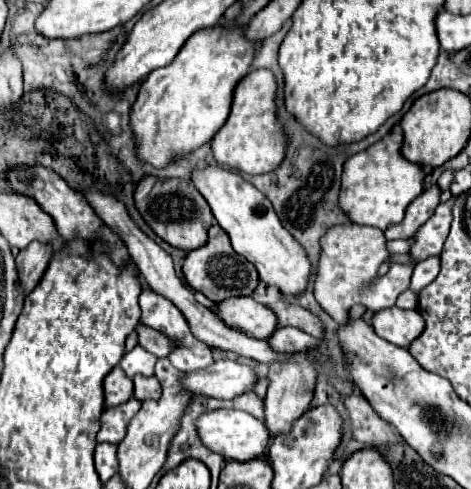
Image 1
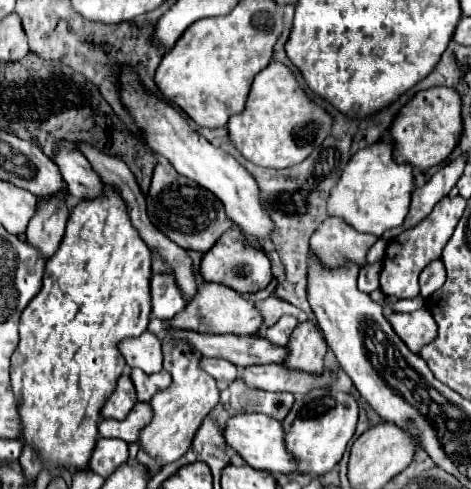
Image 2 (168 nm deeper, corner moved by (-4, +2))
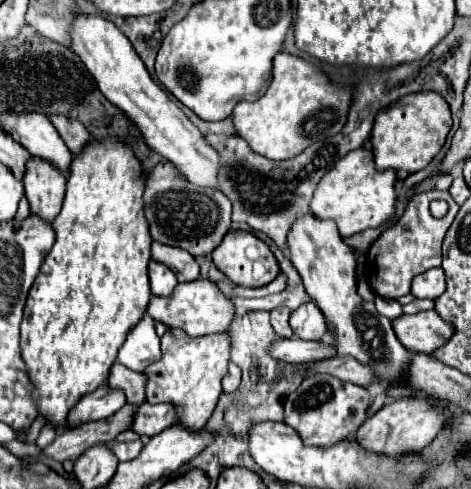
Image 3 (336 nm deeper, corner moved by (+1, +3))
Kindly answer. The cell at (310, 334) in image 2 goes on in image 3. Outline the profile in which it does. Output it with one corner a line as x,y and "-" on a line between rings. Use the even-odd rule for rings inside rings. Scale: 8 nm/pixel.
313,302
303,304
301,308
297,308
291,314
289,320
293,334
299,340
313,340
313,342
321,342
323,336
327,334
327,324
325,318
321,316
321,310
317,310
317,306

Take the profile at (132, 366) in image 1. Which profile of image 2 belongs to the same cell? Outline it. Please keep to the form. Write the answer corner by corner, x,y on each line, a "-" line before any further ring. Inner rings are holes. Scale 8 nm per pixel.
144,331
140,337
122,339
118,349
128,367
140,367
144,373
162,371
162,345
154,333

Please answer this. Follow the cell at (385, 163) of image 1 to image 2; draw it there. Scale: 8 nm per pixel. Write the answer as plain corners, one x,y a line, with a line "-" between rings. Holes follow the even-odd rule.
378,141
370,147
360,149
354,153
354,157
348,161
340,181
330,191
326,209
330,217
344,219
350,227
354,227
360,233
372,233
380,237
386,229
400,227
408,207
410,207
410,193
414,187
412,167
410,165
398,165
392,159
392,143
390,141

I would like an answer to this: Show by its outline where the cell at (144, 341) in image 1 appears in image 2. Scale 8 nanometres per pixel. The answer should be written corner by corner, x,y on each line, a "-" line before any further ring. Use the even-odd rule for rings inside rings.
170,329
178,341
186,341
196,347
204,357
222,357
240,369
250,365
266,365
266,363
284,363
288,349
270,343
264,337
256,335
208,335
194,331
178,331

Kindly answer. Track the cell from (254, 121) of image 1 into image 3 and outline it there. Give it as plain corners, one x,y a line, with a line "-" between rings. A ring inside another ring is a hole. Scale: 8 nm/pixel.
279,52
273,60
273,78
267,92
255,102
241,102
233,110
235,134
241,136
253,152
269,160
289,160
309,144
335,136
347,120
351,92
333,86
313,64

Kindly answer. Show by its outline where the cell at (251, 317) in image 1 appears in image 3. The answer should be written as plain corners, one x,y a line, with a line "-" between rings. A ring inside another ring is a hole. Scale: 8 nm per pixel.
193,280
193,282
185,282
185,284
177,284
175,292
169,298
151,298
147,314
165,324
167,328
181,328
185,330
189,336
203,336
203,334
219,334
219,332
227,332
235,312
233,312
233,302
231,298
227,298
211,280

